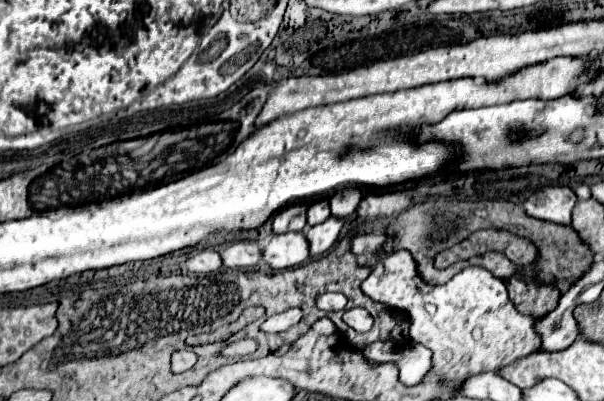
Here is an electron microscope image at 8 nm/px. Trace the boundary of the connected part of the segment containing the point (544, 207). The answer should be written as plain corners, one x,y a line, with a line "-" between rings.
548,186
540,192
534,192
524,208
532,218
548,220
554,224
570,224
572,208
576,206
578,196
568,186

